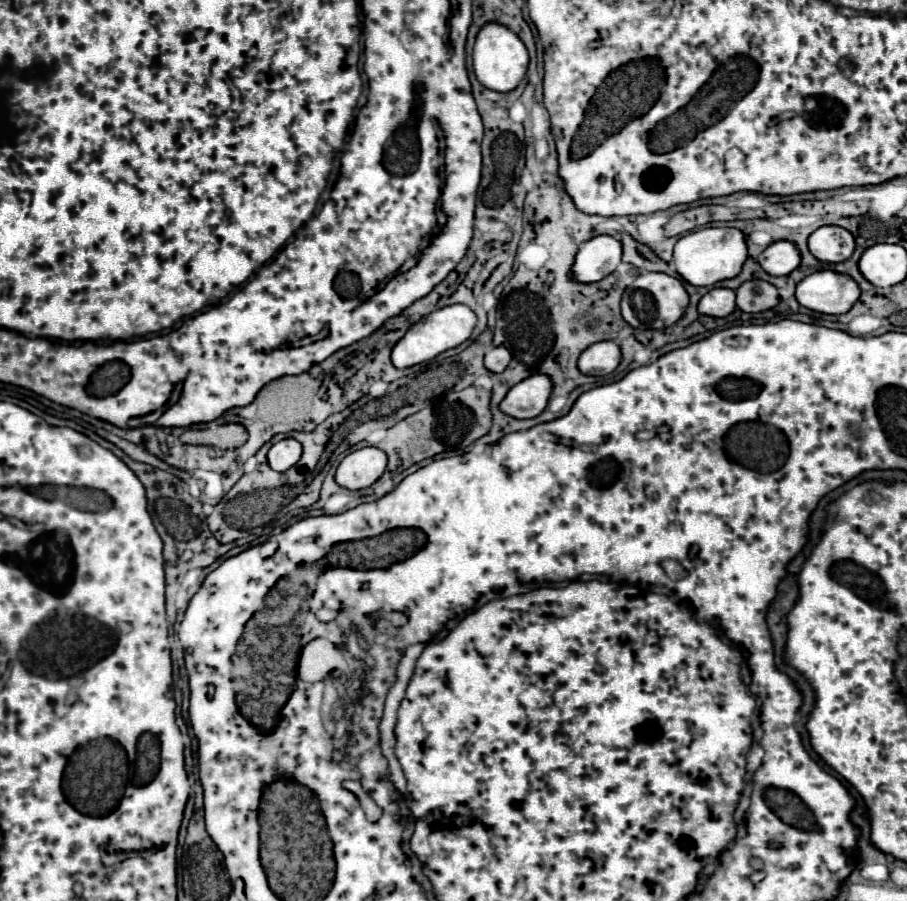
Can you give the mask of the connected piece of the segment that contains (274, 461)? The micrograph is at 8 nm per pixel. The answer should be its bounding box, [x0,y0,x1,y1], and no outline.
[268,438,302,472]

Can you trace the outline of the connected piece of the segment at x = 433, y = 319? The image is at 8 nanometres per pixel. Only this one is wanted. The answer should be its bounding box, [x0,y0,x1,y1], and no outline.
[392,304,476,368]

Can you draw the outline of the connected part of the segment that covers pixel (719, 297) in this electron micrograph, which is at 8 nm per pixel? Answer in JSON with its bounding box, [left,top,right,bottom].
[698,288,736,318]

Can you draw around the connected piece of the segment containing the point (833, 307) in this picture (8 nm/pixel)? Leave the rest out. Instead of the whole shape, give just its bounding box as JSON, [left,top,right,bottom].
[796,270,858,314]

